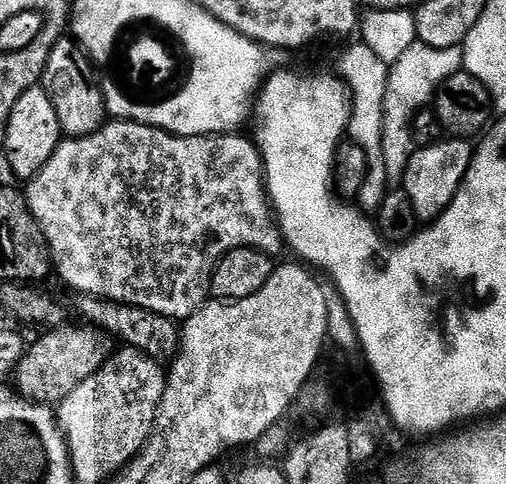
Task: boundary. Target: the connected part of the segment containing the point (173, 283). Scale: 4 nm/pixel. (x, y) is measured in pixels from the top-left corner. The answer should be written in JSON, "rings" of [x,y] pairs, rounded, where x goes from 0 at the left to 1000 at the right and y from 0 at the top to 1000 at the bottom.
{"rings":[[[259,250],[208,252],[182,279],[128,285],[91,333],[89,345],[65,364],[51,386],[55,430],[63,446],[79,459],[87,492],[95,496],[95,514],[103,523],[109,558],[160,612],[188,612],[249,632],[277,634],[296,647],[316,649],[342,663],[362,663],[379,653],[393,634],[413,624],[419,597],[419,566],[435,535],[474,510],[500,510],[526,527],[551,529],[557,519],[553,471],[530,417],[530,397],[522,382],[522,355],[514,335],[514,314],[504,293],[474,283],[421,283],[417,279],[340,279],[334,271],[316,271],[310,262],[292,262],[285,254]]]}

